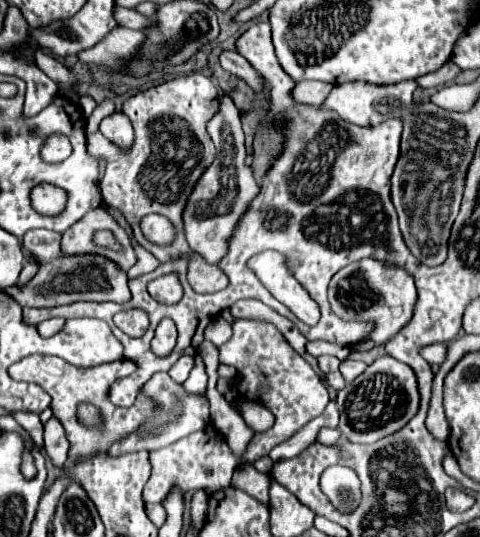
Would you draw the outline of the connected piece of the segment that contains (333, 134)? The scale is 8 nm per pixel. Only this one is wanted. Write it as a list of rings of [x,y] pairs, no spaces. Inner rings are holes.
[[[256,22],[254,26],[250,26],[238,40],[236,40],[236,50],[238,54],[242,54],[256,70],[258,74],[264,76],[264,80],[268,82],[270,86],[270,92],[272,92],[272,106],[266,114],[266,120],[272,122],[276,118],[282,118],[284,122],[280,124],[280,132],[284,136],[284,144],[282,144],[282,152],[274,158],[274,162],[270,164],[270,170],[266,172],[264,176],[264,182],[260,186],[260,192],[258,196],[248,204],[248,210],[246,214],[242,214],[242,218],[238,220],[232,236],[228,238],[228,252],[224,256],[224,262],[220,264],[224,268],[224,272],[228,274],[230,278],[230,284],[222,290],[222,292],[216,292],[216,294],[196,294],[190,286],[188,286],[188,280],[186,280],[186,272],[188,272],[188,264],[186,264],[186,258],[178,258],[174,262],[168,262],[168,264],[160,264],[154,272],[150,274],[142,274],[138,278],[132,278],[128,281],[128,286],[131,292],[132,300],[126,302],[126,304],[114,304],[114,302],[74,302],[70,306],[56,306],[53,308],[23,308],[23,318],[26,324],[40,324],[42,320],[48,320],[48,318],[54,318],[54,316],[62,316],[62,318],[80,318],[80,316],[88,316],[88,318],[102,318],[104,322],[108,322],[108,326],[112,328],[114,336],[122,342],[124,346],[124,358],[134,362],[136,364],[136,370],[126,376],[126,378],[120,378],[116,380],[112,386],[110,386],[110,392],[108,392],[108,398],[114,406],[122,406],[122,408],[128,408],[134,404],[136,400],[136,394],[138,390],[156,374],[156,372],[166,372],[172,368],[172,364],[180,358],[180,356],[192,356],[196,354],[196,348],[200,346],[202,342],[202,330],[206,324],[210,324],[214,320],[216,314],[220,314],[224,308],[232,306],[236,300],[240,298],[258,298],[262,300],[264,304],[268,304],[270,308],[278,308],[276,304],[276,298],[266,290],[266,286],[258,280],[258,276],[248,268],[248,260],[258,254],[258,252],[264,252],[264,250],[278,250],[280,254],[286,256],[286,266],[288,270],[302,282],[302,286],[310,292],[310,296],[320,304],[320,310],[322,310],[322,318],[320,322],[314,326],[314,328],[302,328],[304,324],[300,322],[300,332],[308,338],[308,340],[318,340],[318,338],[326,338],[328,342],[334,342],[334,344],[342,344],[342,346],[350,346],[350,344],[356,344],[362,336],[366,336],[366,332],[370,332],[370,326],[368,324],[362,324],[362,322],[342,322],[338,320],[332,310],[330,314],[326,312],[324,314],[324,296],[326,296],[326,288],[328,288],[328,282],[330,278],[344,266],[356,262],[356,260],[362,260],[362,258],[382,258],[384,254],[384,260],[392,262],[392,264],[398,264],[398,266],[404,266],[408,272],[414,272],[416,266],[418,266],[418,260],[412,256],[412,252],[408,250],[406,246],[400,227],[398,227],[398,215],[394,214],[394,206],[392,206],[392,200],[390,200],[390,178],[392,178],[392,172],[394,172],[394,166],[396,166],[396,160],[400,156],[400,141],[402,135],[403,124],[401,120],[389,119],[378,126],[356,126],[356,124],[350,124],[350,122],[344,122],[334,110],[324,110],[322,106],[308,106],[308,104],[300,104],[294,100],[292,96],[292,90],[296,86],[296,82],[284,72],[284,68],[280,66],[280,62],[276,60],[274,56],[274,46],[272,46],[272,38],[270,38],[270,24],[268,22]],[[266,214],[286,214],[286,226],[282,226],[282,230],[266,230]],[[168,272],[178,272],[180,274],[180,282],[184,286],[184,300],[180,300],[178,304],[174,306],[166,306],[166,304],[160,304],[156,302],[154,298],[150,298],[150,294],[146,292],[146,284],[162,274],[168,274]],[[132,308],[140,308],[148,314],[150,318],[150,328],[146,330],[146,334],[142,338],[128,338],[124,334],[120,334],[120,330],[116,330],[116,324],[112,322],[112,316],[120,310],[132,310]],[[162,318],[174,318],[176,326],[178,326],[178,344],[176,348],[172,350],[172,354],[168,358],[156,358],[154,354],[150,354],[150,340],[154,336],[154,328],[158,326],[158,322]]]

